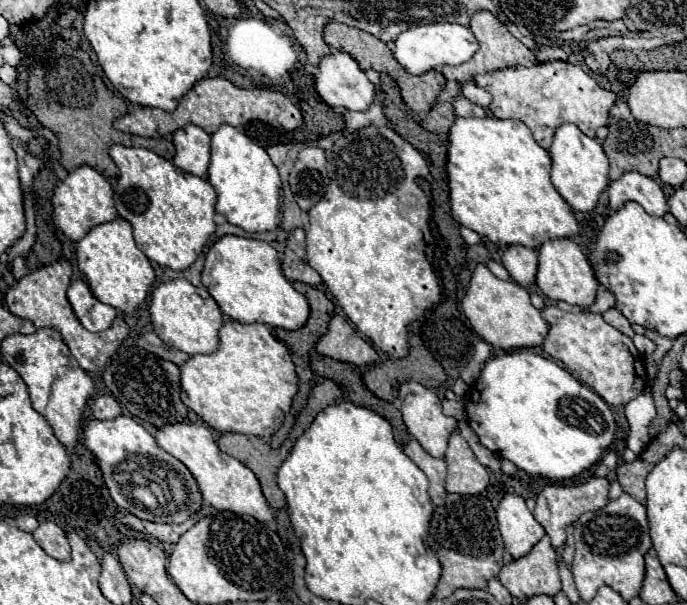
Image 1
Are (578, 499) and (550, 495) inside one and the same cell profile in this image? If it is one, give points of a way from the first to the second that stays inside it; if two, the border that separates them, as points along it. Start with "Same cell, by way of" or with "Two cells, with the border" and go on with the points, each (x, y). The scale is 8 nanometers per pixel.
Same cell, by way of (575, 508), (555, 505)

